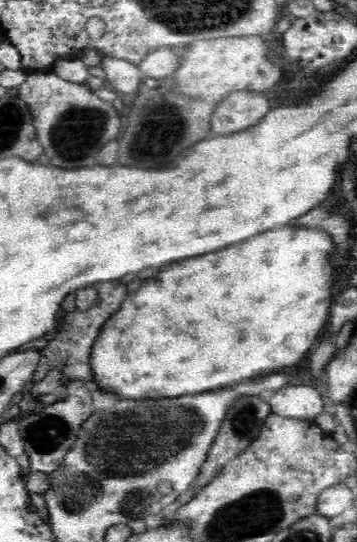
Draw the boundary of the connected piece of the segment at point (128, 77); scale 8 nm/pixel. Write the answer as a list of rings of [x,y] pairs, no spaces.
[[[103,56],[101,66],[105,72],[105,78],[113,86],[113,90],[120,94],[133,94],[139,92],[143,86],[138,65],[119,58]]]

